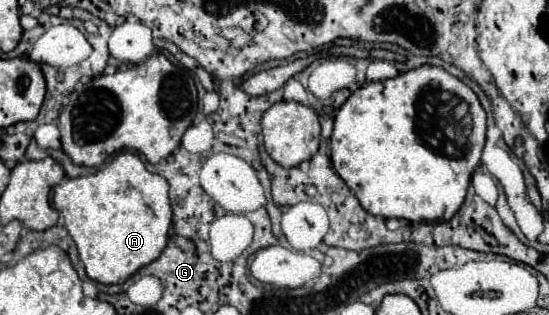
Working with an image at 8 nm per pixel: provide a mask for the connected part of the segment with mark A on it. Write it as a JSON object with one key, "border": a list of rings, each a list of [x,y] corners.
{"border":[[[121,151],[95,173],[63,179],[53,187],[53,205],[63,215],[87,276],[101,284],[121,284],[139,267],[155,261],[167,245],[171,229],[169,183],[145,169],[131,151]]]}

